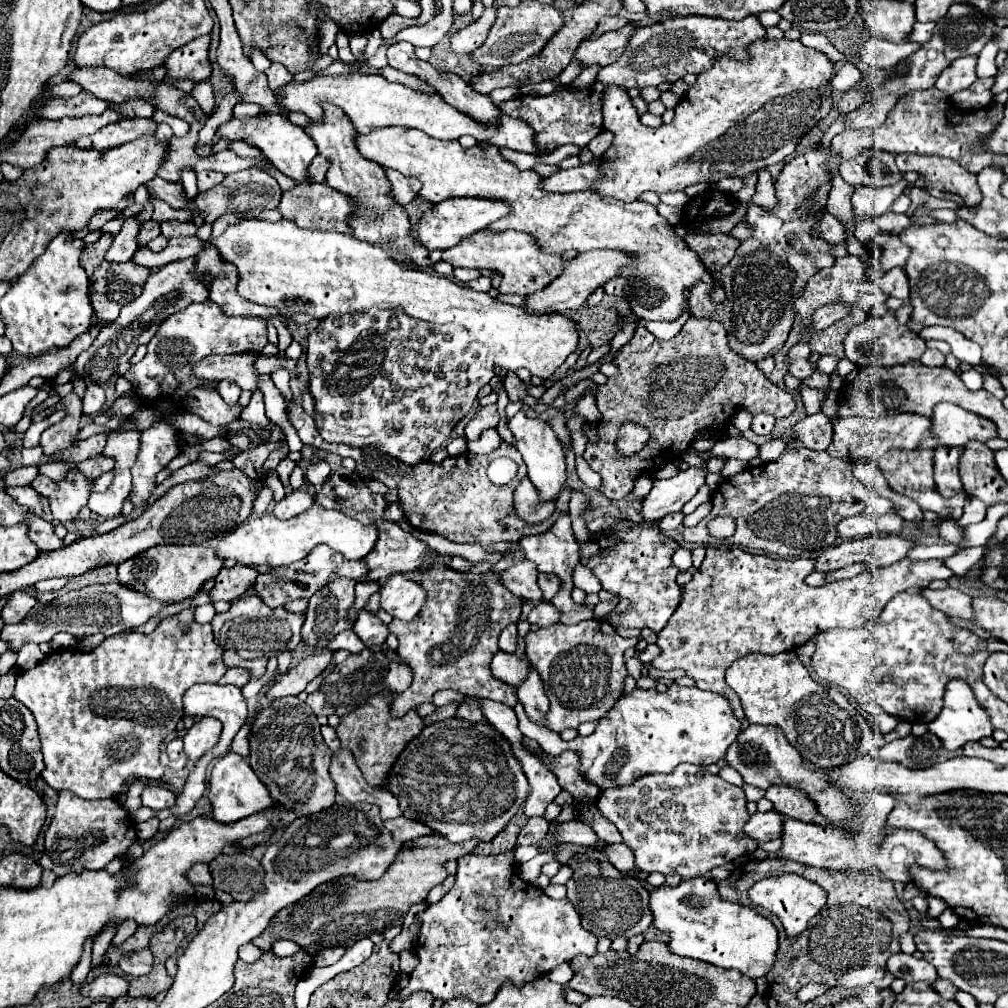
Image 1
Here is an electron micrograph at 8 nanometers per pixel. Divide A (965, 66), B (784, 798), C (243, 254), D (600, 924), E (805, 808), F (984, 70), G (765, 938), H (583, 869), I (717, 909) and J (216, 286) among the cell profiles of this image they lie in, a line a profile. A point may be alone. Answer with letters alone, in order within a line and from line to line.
A
B E
C
D H
F
G I
J

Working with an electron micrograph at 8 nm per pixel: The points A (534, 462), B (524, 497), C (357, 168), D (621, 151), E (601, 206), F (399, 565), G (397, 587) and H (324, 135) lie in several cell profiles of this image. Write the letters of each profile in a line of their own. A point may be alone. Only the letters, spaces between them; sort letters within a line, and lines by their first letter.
A
B
C H
D
E
F
G

